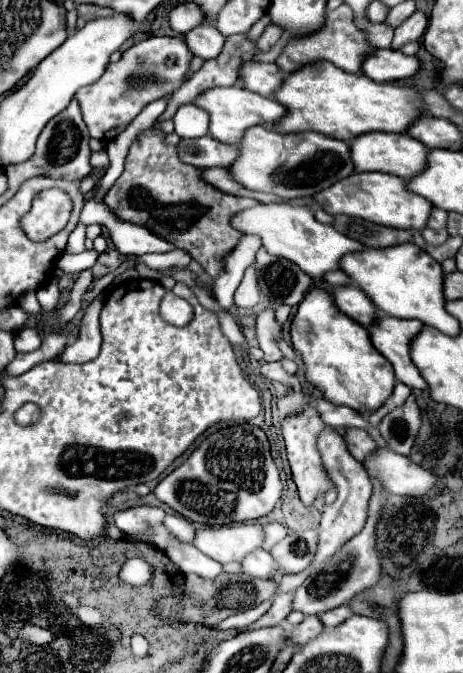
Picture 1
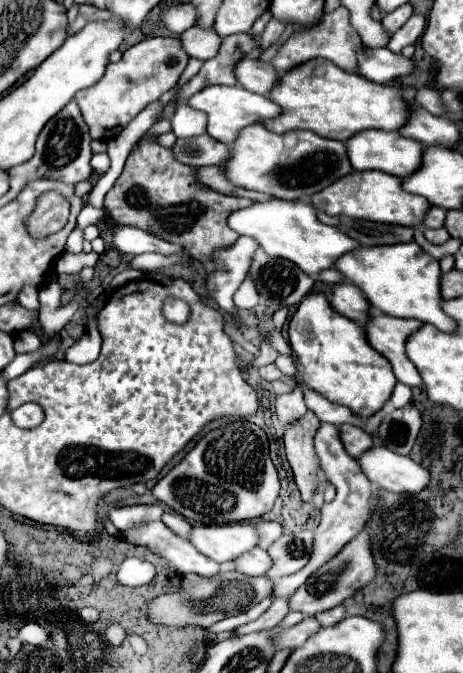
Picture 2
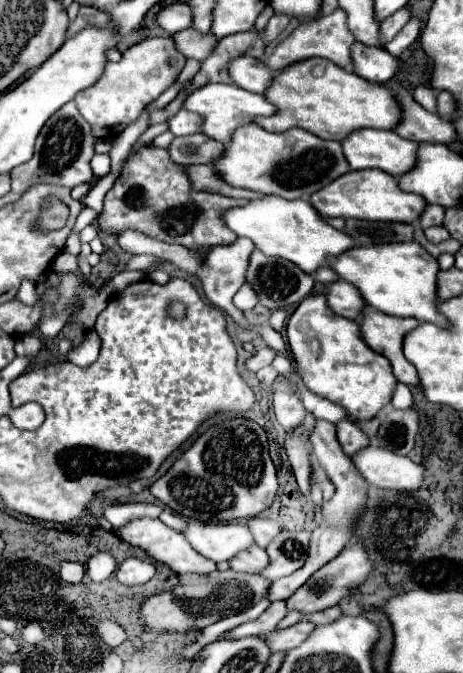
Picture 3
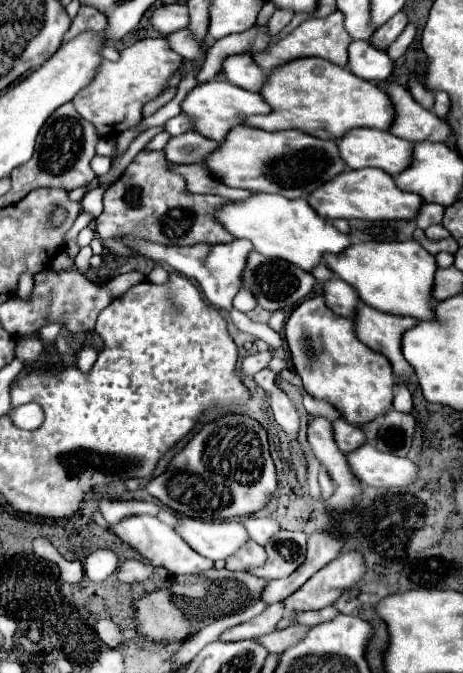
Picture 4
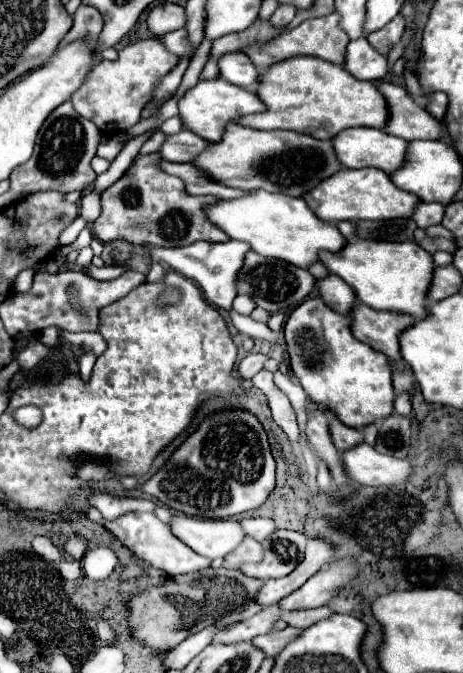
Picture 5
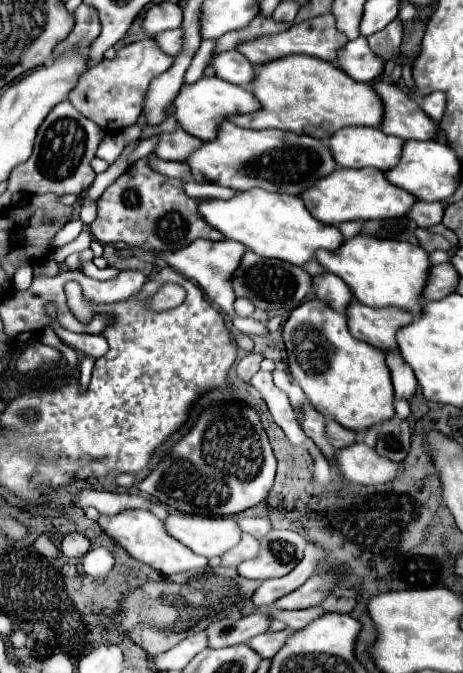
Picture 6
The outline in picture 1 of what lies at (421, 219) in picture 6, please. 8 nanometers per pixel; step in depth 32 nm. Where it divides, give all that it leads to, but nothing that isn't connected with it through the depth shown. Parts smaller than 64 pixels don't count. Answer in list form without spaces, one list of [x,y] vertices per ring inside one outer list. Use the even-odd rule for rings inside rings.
[[[432,208],[426,226],[432,228],[432,230],[442,230],[446,226],[446,212],[444,210],[438,210],[438,208]]]

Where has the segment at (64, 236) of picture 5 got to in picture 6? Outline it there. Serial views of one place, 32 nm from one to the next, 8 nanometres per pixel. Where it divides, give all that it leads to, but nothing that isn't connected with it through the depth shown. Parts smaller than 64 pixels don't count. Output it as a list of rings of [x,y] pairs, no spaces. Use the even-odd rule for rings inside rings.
[[[72,220],[72,222],[68,222],[64,228],[60,228],[58,232],[56,232],[56,236],[52,238],[52,248],[60,248],[60,246],[64,246],[64,244],[68,244],[68,242],[72,242],[80,232],[82,232],[82,222],[80,220]]]

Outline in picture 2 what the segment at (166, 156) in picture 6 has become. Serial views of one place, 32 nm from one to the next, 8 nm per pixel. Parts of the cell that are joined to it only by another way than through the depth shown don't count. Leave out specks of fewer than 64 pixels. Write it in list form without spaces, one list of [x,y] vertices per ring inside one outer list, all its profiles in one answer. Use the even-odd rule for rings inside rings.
[[[208,134],[178,138],[172,152],[176,160],[188,166],[220,166],[222,160],[230,156],[230,148],[218,140],[212,140]]]

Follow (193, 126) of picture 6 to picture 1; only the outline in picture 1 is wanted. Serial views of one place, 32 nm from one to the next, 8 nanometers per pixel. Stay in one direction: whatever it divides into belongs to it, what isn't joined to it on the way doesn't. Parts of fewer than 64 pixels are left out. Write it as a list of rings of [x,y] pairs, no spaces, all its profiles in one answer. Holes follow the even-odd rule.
[[[238,86],[208,88],[208,90],[204,90],[204,94],[198,94],[192,104],[210,114],[210,134],[212,134],[212,138],[216,138],[224,144],[238,144],[236,140],[242,138],[246,128],[256,126],[256,124],[272,126],[278,118],[284,116],[284,108],[276,100],[264,98],[260,94],[254,94],[254,92],[250,92],[246,88],[238,88]]]

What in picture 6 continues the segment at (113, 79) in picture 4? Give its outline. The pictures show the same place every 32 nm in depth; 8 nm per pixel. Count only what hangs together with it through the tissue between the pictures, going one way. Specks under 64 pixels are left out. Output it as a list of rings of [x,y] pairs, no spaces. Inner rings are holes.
[[[152,38],[128,44],[116,52],[114,60],[102,60],[98,66],[90,68],[90,72],[84,72],[68,98],[80,114],[96,122],[100,128],[106,132],[118,132],[138,120],[150,80],[168,70],[172,62],[174,58],[160,52]]]

